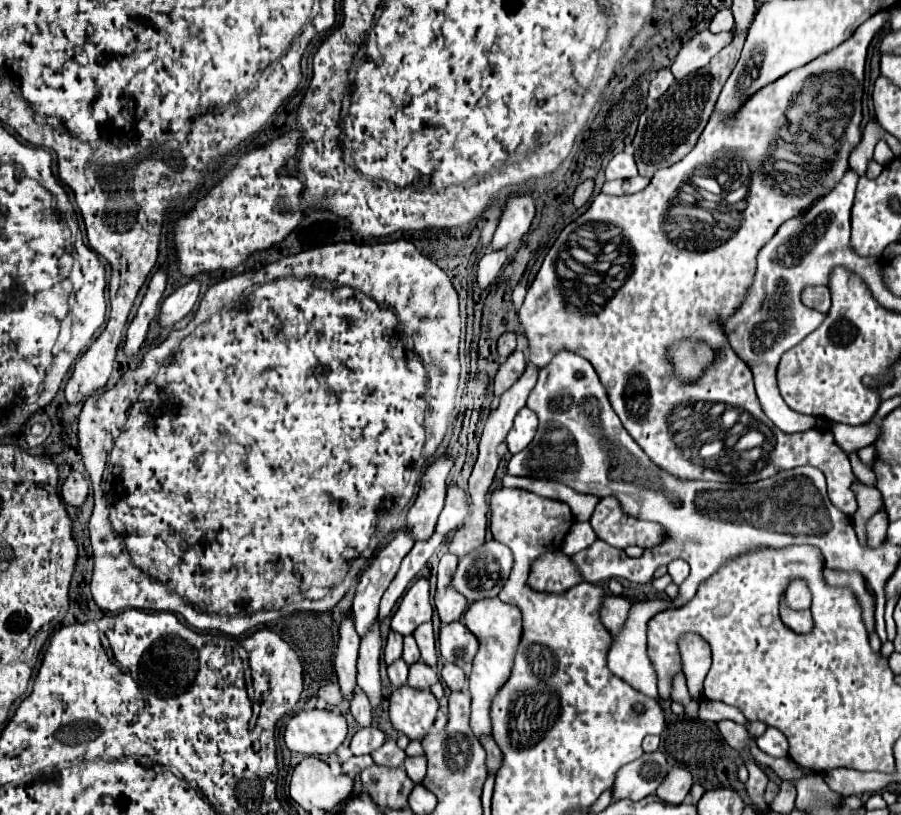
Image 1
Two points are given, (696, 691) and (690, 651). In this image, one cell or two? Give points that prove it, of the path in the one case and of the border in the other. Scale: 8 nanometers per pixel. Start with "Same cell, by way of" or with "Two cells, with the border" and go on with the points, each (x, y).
Same cell, by way of (698, 671)

